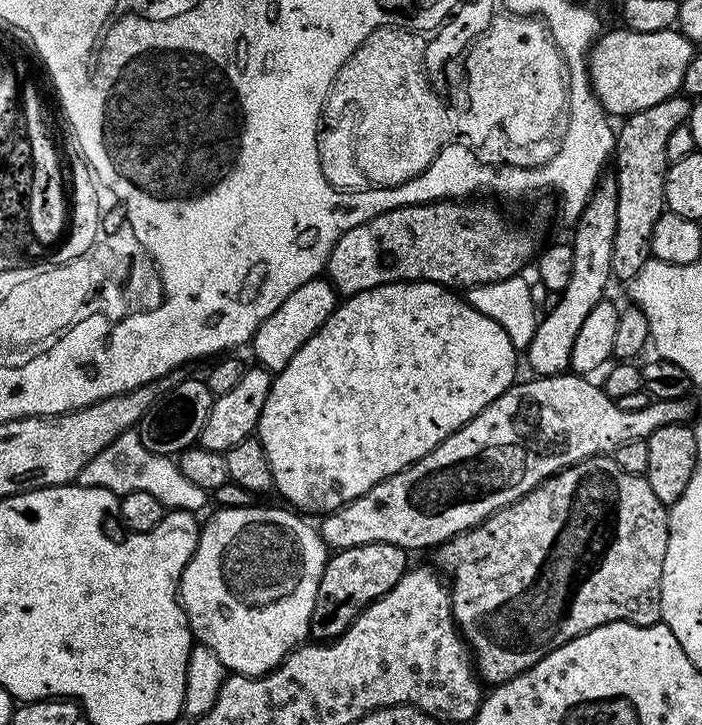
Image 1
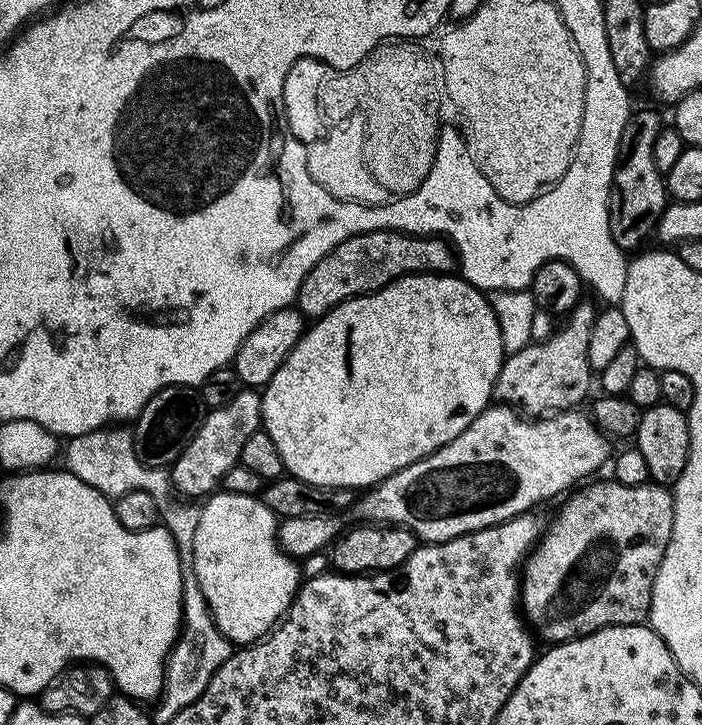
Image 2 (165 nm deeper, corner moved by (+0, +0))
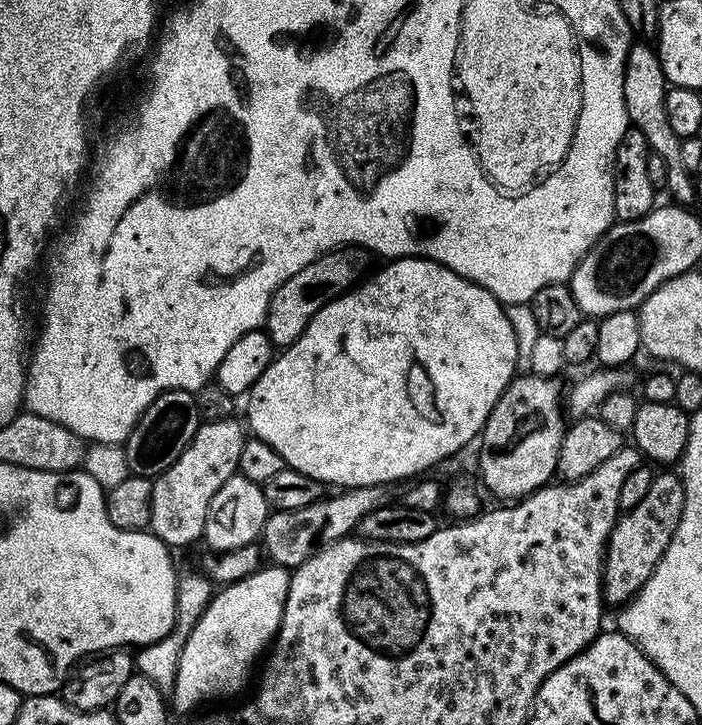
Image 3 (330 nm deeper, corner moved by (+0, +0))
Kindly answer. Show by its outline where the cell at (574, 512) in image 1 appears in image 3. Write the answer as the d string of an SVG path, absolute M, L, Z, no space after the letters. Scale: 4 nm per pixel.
M672 470L655 477L646 493L646 498L638 502L638 506L627 509L617 519L614 530L608 539L608 547L604 553L604 598L609 605L623 606L642 590L642 586L654 574L658 562L666 554L666 546L674 538L674 530L678 530L678 522L682 518L682 510L686 502L686 490L679 475Z

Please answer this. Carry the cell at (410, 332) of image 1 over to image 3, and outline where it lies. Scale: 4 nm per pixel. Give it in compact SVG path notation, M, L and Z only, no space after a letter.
M402 256L385 264L388 264L385 268L378 269L376 273L373 271L363 282L349 288L329 304L323 304L318 314L310 318L306 330L302 330L298 339L273 358L266 370L262 370L262 378L254 382L251 392L246 396L246 424L251 435L274 446L274 450L282 454L287 467L298 470L325 486L340 484L336 486L347 490L371 484L392 484L396 480L407 481L427 473L424 472L427 468L442 463L447 456L462 451L471 440L473 443L479 437L484 431L486 418L490 418L490 410L494 410L498 398L518 372L518 342L514 342L514 326L510 326L505 305L496 300L490 290L454 274L454 270L438 262L424 260L421 256Z

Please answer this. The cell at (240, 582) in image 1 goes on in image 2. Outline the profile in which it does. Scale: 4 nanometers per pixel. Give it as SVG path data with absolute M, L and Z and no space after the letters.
M220 490L203 501L200 517L198 518L198 531L194 533L194 575L198 578L198 586L202 586L202 594L206 594L206 602L210 606L210 614L214 618L218 630L222 630L222 634L227 640L232 641L233 645L247 646L256 643L258 640L263 640L284 619L288 607L292 605L292 600L296 597L296 591L299 590L302 583L300 568L301 565L292 557L287 556L280 548L278 517L265 506L263 499Z

